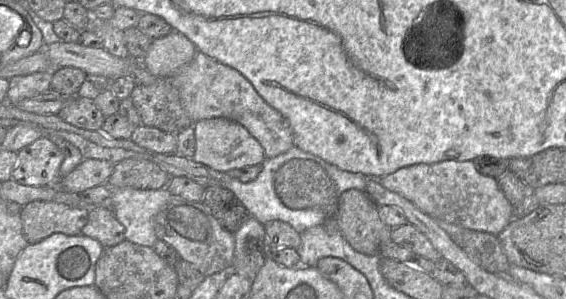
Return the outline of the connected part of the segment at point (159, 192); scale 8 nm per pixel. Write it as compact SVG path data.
M111 188L108 206L125 228L125 239L146 247L158 240L154 219L172 195L166 188L140 190L134 188Z

